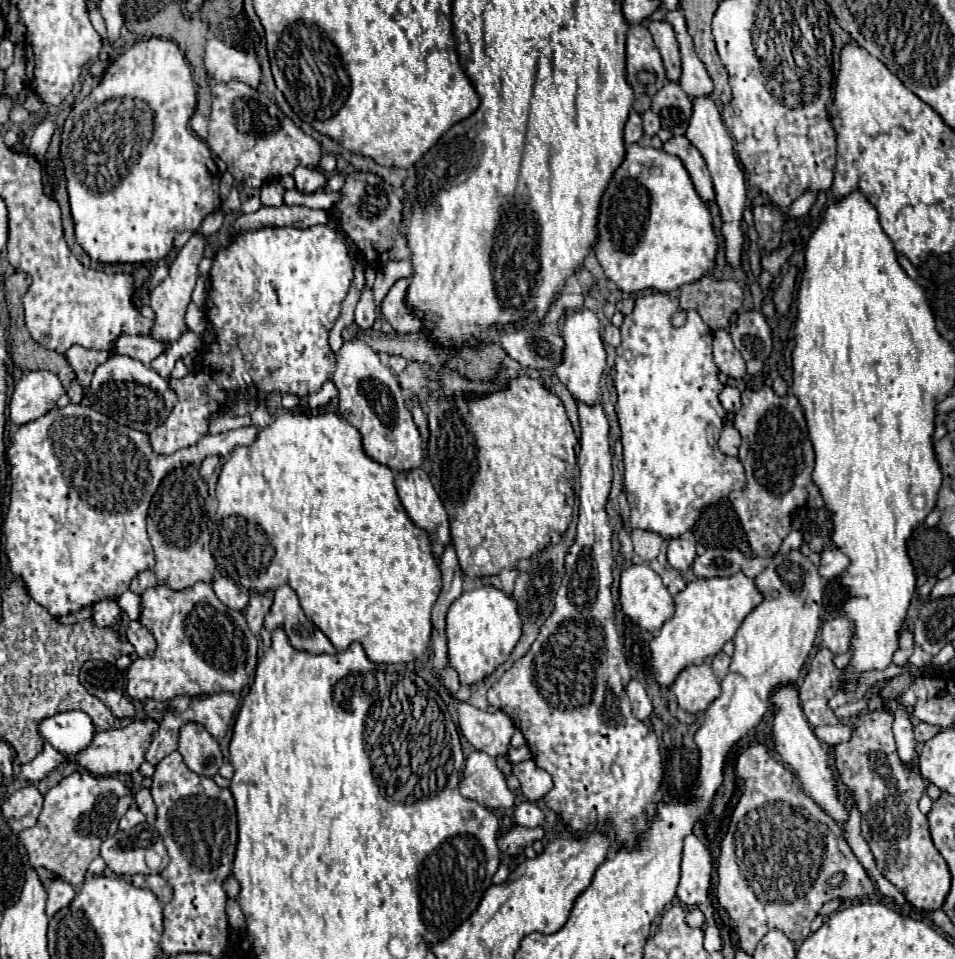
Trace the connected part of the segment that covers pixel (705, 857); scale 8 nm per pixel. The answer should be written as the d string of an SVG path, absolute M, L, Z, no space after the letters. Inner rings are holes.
M689 834L683 846L681 880L677 886L677 896L683 904L691 908L707 902L711 886L711 870L713 858L709 848L695 834Z

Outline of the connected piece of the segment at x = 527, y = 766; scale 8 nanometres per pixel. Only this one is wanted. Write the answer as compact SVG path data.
M527 760L527 762L521 762L521 764L513 764L513 772L521 782L523 796L527 800L531 800L531 802L541 800L553 786L551 776L545 770L541 770L533 760Z

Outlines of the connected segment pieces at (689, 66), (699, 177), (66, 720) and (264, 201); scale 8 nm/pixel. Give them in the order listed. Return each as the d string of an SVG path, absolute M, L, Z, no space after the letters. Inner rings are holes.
M669 10L665 14L665 22L673 26L675 30L675 38L679 42L679 50L681 50L681 62L683 62L683 74L679 78L679 86L683 88L683 92L687 96L703 96L703 94L711 94L713 92L713 82L703 66L703 62L697 58L695 48L693 48L693 40L687 32L687 22L681 10Z
M675 136L673 140L665 142L663 150L667 154L677 156L685 164L685 168L695 184L697 194L701 196L701 200L705 204L711 204L715 200L715 190L713 190L713 182L711 182L707 164L703 162L703 156L699 154L699 150L685 136Z
M59 712L39 722L39 734L63 754L81 752L93 738L95 728L85 712Z
M269 182L261 186L261 206L281 206L285 188L279 182Z

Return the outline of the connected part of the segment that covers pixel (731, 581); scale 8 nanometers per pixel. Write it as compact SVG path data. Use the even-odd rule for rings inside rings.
M743 572L733 574L729 578L697 578L693 582L687 584L685 590L681 590L675 598L675 614L671 620L667 620L659 634L653 638L651 642L651 656L653 656L653 670L655 670L655 678L661 686L671 686L675 676L689 664L703 664L709 662L711 658L715 658L715 654L721 652L723 644L727 640L731 640L737 632L737 628L741 626L743 618L757 606L763 602L763 594L761 590L755 586L753 578L747 578Z

